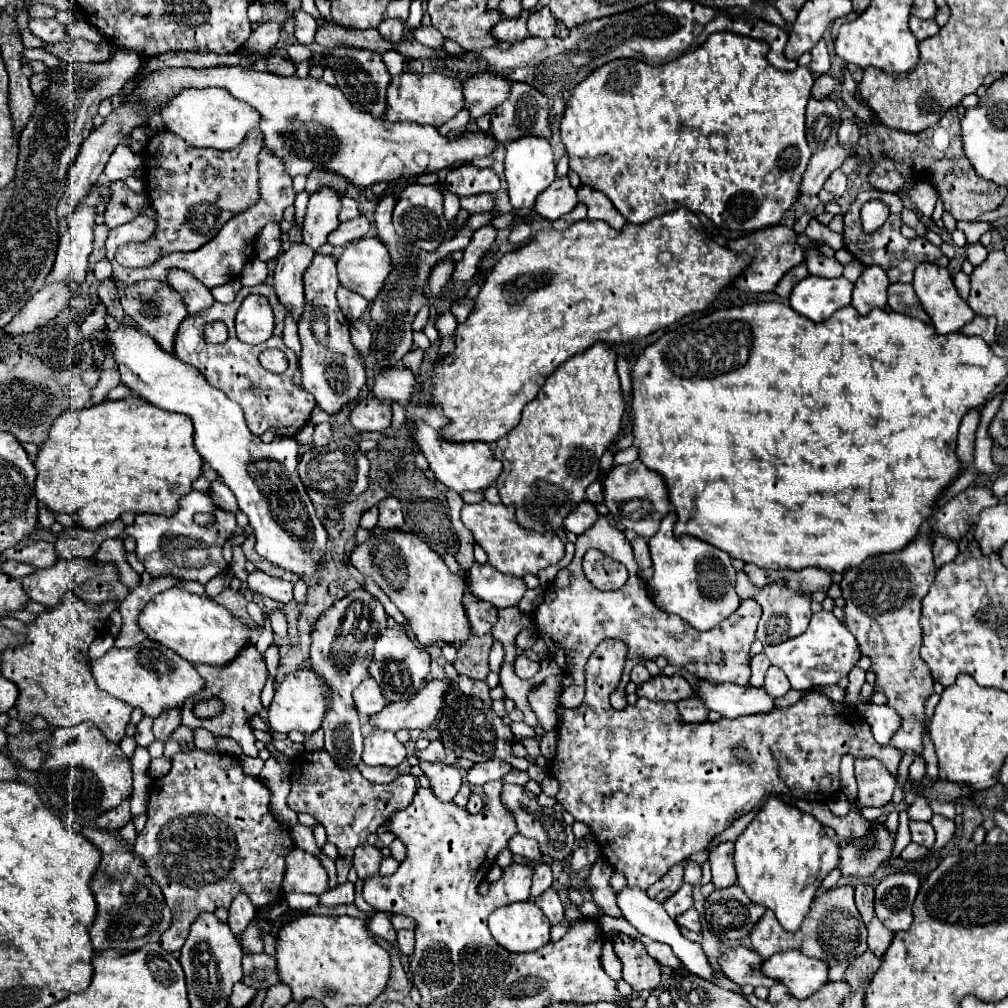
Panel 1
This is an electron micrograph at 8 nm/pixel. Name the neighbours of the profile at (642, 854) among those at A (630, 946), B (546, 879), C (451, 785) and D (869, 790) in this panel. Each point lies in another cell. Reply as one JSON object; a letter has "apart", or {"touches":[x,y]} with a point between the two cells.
{"A":"apart","B":"apart","C":"apart","D":{"touches":[881,762]}}

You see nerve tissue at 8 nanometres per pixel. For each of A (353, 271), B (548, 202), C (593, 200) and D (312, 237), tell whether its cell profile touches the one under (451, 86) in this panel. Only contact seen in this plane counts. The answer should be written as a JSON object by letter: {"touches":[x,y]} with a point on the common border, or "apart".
{"A":"apart","B":"apart","C":"apart","D":"apart"}

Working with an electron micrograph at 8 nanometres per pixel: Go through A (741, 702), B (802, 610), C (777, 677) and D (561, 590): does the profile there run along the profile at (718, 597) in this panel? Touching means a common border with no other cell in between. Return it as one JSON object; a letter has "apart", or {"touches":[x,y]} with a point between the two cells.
{"A":"apart","B":{"touches":[734,587]},"C":"apart","D":{"touches":[683,618]}}

